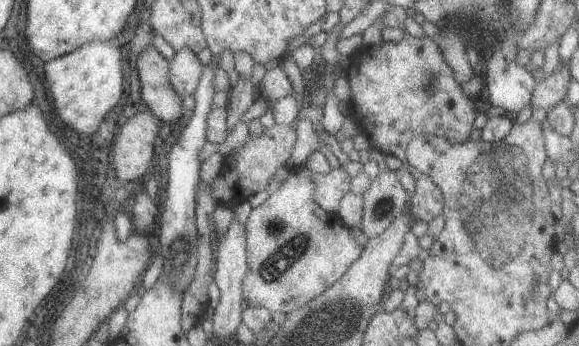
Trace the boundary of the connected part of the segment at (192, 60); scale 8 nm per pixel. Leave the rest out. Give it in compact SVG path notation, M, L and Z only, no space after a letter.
M184 47L174 52L174 57L168 61L168 80L172 90L181 99L193 94L201 75L201 65L197 55Z

